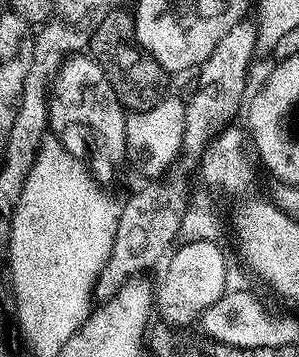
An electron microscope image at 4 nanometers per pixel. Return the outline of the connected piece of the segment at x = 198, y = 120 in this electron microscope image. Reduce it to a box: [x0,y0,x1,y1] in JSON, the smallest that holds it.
[179,18,258,170]

